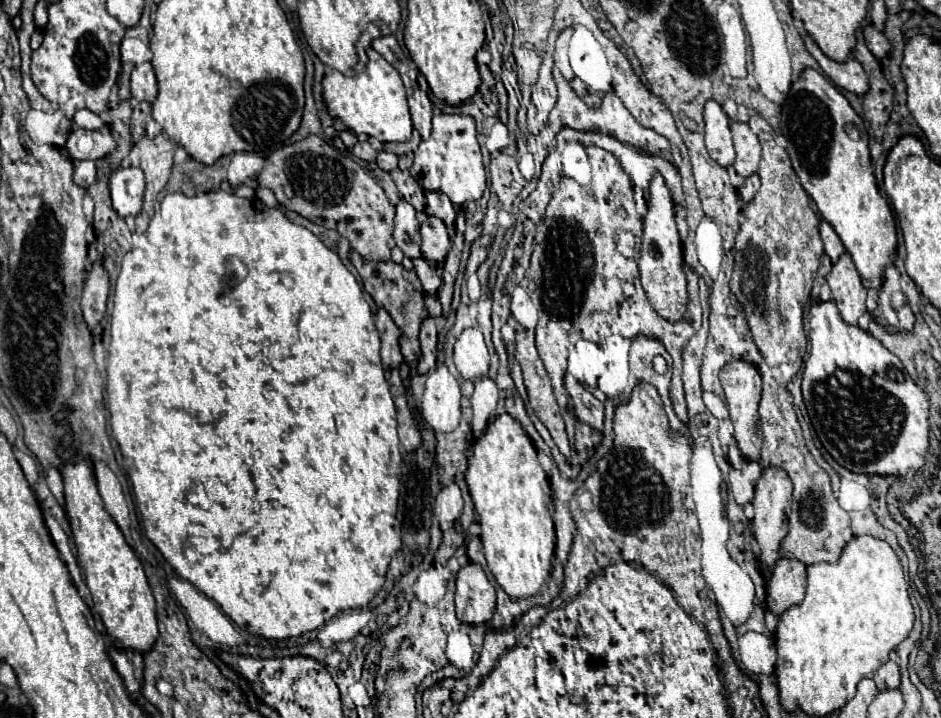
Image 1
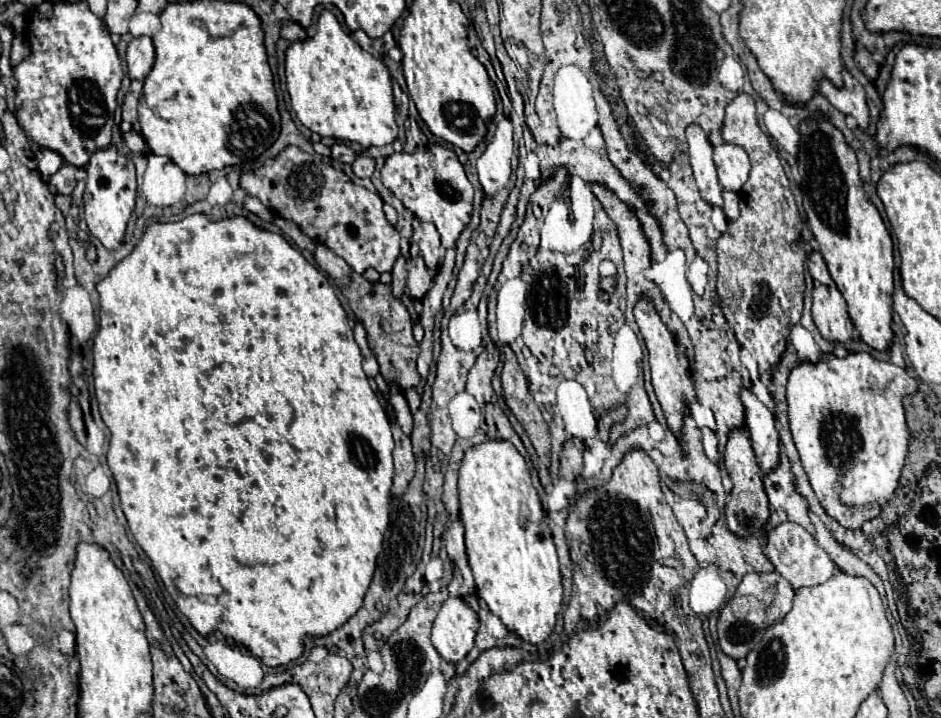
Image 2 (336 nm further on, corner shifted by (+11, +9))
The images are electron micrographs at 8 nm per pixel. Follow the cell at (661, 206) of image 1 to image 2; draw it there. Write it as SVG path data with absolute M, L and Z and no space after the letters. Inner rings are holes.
M641 297L635 305L635 321L645 337L645 345L647 345L647 351L649 351L649 363L651 363L651 379L653 379L653 389L655 389L655 395L663 407L663 413L667 417L667 423L671 427L671 431L675 435L679 435L681 427L683 427L683 407L695 399L695 393L693 393L693 385L689 381L689 373L679 365L677 361L677 355L675 355L675 339L671 335L671 331L665 327L665 323L661 321L655 305L647 299L647 297Z

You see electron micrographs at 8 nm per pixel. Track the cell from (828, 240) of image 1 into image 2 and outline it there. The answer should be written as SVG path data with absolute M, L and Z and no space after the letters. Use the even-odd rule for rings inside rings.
M813 251L811 255L809 255L809 263L807 263L807 269L809 269L809 273L811 273L811 277L815 279L815 281L819 281L819 283L823 283L823 285L833 285L833 279L831 279L831 275L829 275L829 269L827 269L827 265L825 265L825 259L823 259L823 255L819 253L819 251Z

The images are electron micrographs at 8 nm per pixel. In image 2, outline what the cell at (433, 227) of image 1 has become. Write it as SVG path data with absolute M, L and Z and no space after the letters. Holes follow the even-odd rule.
M417 255L417 257L411 257L409 261L409 277L407 277L407 287L409 287L409 295L413 299L421 299L429 287L431 287L431 273L427 271L423 259Z

